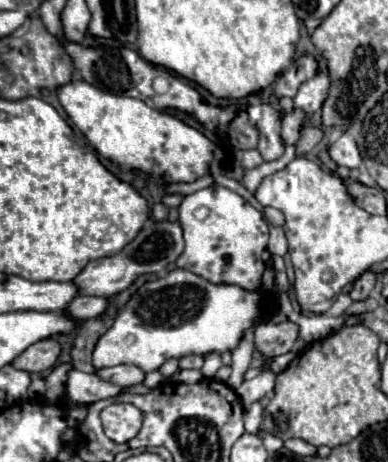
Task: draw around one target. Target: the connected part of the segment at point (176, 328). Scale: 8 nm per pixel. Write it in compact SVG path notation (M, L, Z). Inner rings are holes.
M174 268L166 276L144 282L114 318L114 324L98 340L92 356L96 370L118 364L132 364L144 372L158 370L166 358L212 352L234 352L246 330L270 318L278 304L262 290L246 290L236 284L212 284L202 276Z

